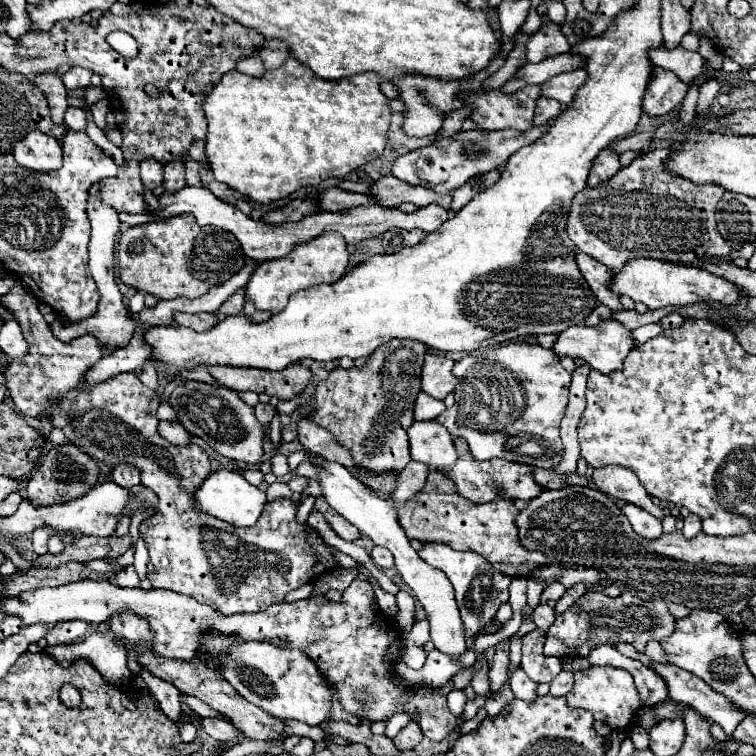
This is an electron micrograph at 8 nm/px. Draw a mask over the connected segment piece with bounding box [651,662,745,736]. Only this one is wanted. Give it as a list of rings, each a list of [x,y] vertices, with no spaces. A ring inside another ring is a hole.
[[[653,662],[651,670],[655,670],[655,674],[659,674],[665,680],[671,700],[685,704],[685,706],[693,706],[697,712],[707,716],[711,722],[719,724],[727,736],[731,736],[737,724],[745,718],[745,712],[737,710],[737,706],[731,706],[727,698],[711,690],[711,686],[707,686],[695,674],[679,666],[661,664],[661,662]]]

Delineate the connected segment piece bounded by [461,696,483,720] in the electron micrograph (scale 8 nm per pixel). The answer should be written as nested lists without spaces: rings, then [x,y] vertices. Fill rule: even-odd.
[[[475,698],[473,702],[467,702],[465,704],[465,708],[463,708],[463,714],[461,714],[461,720],[471,720],[471,718],[475,718],[475,714],[477,714],[477,710],[483,706],[483,698]]]

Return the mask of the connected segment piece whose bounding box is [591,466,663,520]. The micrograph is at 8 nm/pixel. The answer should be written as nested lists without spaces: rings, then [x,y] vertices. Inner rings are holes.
[[[605,466],[605,468],[595,468],[591,480],[597,484],[597,488],[613,498],[625,500],[629,504],[635,504],[643,510],[647,510],[649,514],[657,514],[657,518],[663,518],[663,512],[659,510],[659,506],[655,506],[651,502],[651,496],[645,492],[645,488],[639,484],[637,476],[623,468],[623,466]]]

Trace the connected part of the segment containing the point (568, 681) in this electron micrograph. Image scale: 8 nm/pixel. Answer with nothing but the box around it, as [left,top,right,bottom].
[551,670,575,696]

